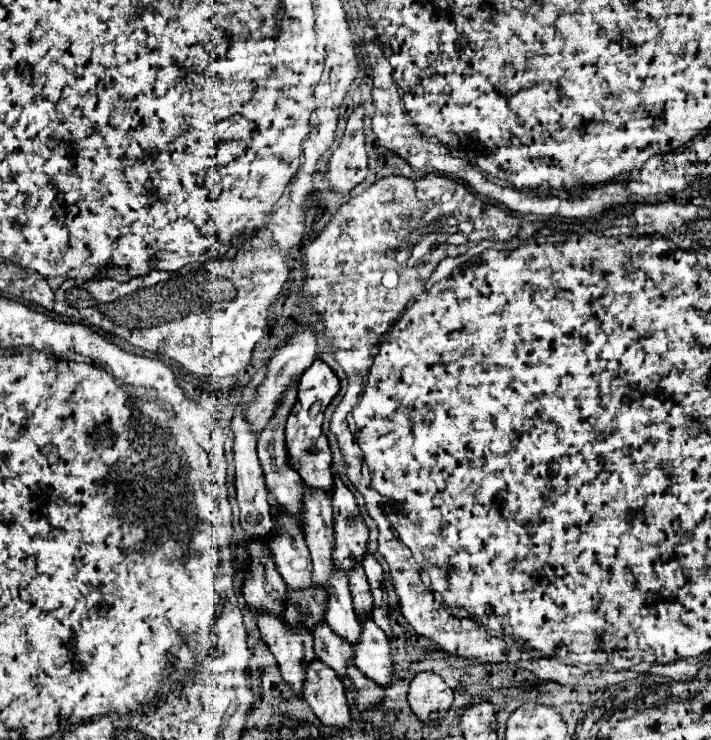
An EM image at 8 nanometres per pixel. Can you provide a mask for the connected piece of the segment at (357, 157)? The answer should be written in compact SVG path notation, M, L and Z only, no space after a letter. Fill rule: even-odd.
M356 108L346 124L344 138L340 146L334 150L326 180L332 184L332 192L348 194L354 186L358 186L368 172L368 156L364 148L364 110Z

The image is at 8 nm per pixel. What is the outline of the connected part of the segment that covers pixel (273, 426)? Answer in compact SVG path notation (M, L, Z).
M294 386L286 392L286 396L282 400L282 406L276 410L274 418L268 422L268 426L260 434L260 438L258 438L258 458L260 458L262 470L264 470L268 490L274 494L278 504L286 504L286 508L290 508L290 516L294 516L298 520L298 500L302 500L302 492L298 492L298 484L302 484L302 478L286 462L286 440L284 440L284 424L286 424L286 418L290 414L292 406L294 406L296 392L298 392L298 388L294 388Z

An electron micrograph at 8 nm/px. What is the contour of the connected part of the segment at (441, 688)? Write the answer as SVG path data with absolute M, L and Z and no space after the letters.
M420 672L410 682L410 694L408 702L412 712L418 716L424 724L438 724L444 720L446 712L452 706L452 690L446 686L446 682L432 672Z

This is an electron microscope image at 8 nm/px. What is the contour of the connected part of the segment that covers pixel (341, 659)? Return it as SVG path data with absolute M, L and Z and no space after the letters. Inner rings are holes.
M326 622L314 628L314 650L316 658L322 660L326 666L338 672L338 678L346 674L346 668L352 664L354 656L350 652L350 644L336 636Z

